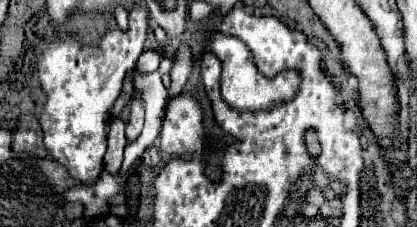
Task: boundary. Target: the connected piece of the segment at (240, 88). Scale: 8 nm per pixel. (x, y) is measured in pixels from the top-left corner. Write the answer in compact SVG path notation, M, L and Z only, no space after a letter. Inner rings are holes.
M213 34L211 36L213 40L207 40L213 54L221 60L221 66L223 66L223 72L221 72L221 94L223 94L223 100L237 108L237 110L269 110L289 98L293 98L295 90L297 90L297 72L279 72L275 78L265 78L257 66L255 66L255 60L253 60L253 54L251 50L237 38L227 38L223 34Z

